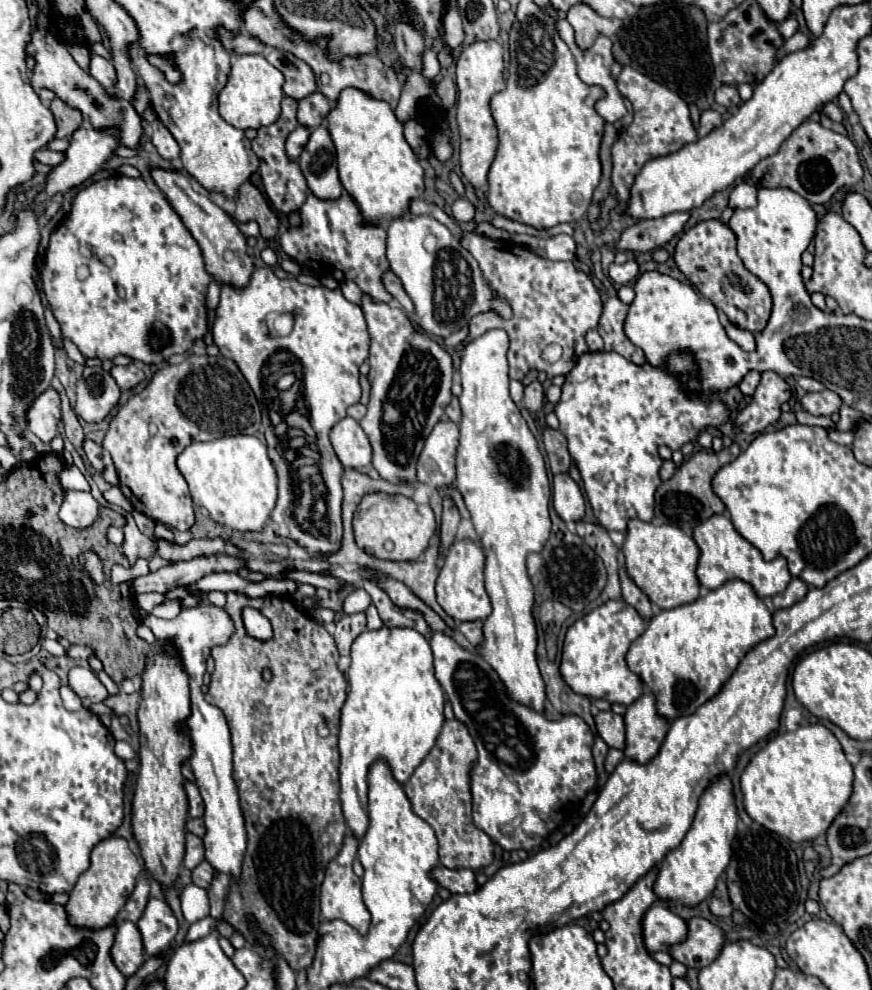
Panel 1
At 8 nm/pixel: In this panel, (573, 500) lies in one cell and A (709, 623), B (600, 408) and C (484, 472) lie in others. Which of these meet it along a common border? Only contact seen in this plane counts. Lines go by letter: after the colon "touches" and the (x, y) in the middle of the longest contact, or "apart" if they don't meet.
A: apart
B: touches (582, 491)
C: touches (550, 491)

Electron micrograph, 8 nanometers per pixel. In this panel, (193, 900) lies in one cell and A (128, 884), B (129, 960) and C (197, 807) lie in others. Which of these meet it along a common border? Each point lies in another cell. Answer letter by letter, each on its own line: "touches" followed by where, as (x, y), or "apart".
A: apart
B: apart
C: apart

